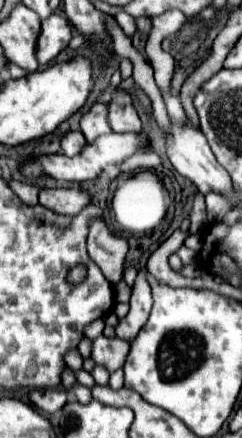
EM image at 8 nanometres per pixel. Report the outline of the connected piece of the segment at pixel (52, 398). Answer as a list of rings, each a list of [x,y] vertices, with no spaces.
[[[60,386],[60,388],[54,388],[54,390],[32,390],[30,400],[40,410],[54,414],[56,410],[60,410],[68,402],[68,396],[66,396],[66,390]]]

